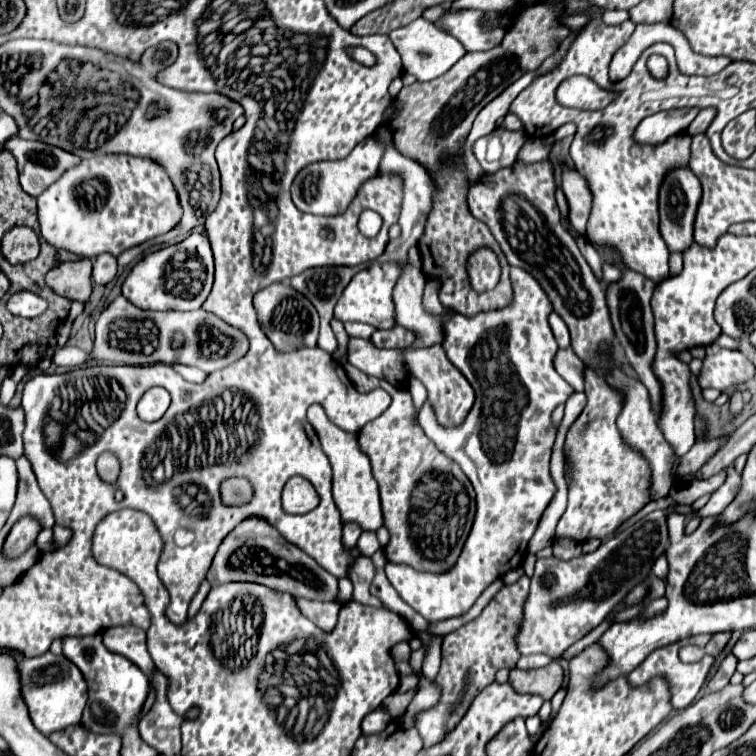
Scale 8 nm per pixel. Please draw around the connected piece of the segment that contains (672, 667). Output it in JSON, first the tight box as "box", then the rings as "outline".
{"box":[628,634,714,710],"outline":[[[700,634],[700,636],[692,636],[692,638],[684,638],[680,642],[676,642],[674,646],[664,646],[660,650],[654,650],[640,666],[636,666],[636,670],[632,674],[628,674],[628,684],[630,686],[644,686],[648,684],[650,680],[654,678],[666,678],[668,682],[668,688],[670,688],[670,700],[672,700],[672,708],[674,710],[682,710],[686,706],[692,704],[692,700],[696,698],[696,694],[700,692],[702,684],[706,682],[712,666],[714,666],[714,656],[704,656],[700,662],[696,664],[682,664],[680,658],[678,658],[678,650],[684,646],[684,644],[694,644],[694,646],[706,646],[710,642],[712,634]]]}

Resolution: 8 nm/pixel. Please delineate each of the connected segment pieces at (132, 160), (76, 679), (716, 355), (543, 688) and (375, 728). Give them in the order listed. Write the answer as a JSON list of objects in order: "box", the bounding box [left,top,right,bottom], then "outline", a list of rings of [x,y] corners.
[{"box":[38,154,182,258],"outline":[[[126,154],[82,160],[80,166],[76,166],[76,170],[68,170],[68,174],[60,178],[60,182],[52,184],[48,190],[44,190],[44,194],[38,196],[38,220],[40,220],[42,238],[48,244],[56,246],[58,250],[62,248],[82,258],[84,256],[94,258],[104,252],[118,256],[136,244],[166,234],[178,224],[180,218],[182,218],[180,202],[176,198],[176,192],[166,172],[152,160],[126,156]]]},{"box":[20,652,88,736],"outline":[[[44,652],[36,658],[22,658],[20,674],[22,674],[22,690],[24,690],[24,700],[28,702],[30,718],[42,734],[50,736],[52,732],[80,724],[82,710],[88,700],[88,688],[82,672],[66,656]]]},{"box":[698,344,754,390],"outline":[[[710,344],[706,348],[706,360],[698,376],[700,388],[716,388],[728,390],[740,386],[754,378],[754,364],[736,350],[720,348],[718,344]]]},{"box":[508,660,562,700],"outline":[[[556,660],[550,662],[548,666],[536,668],[536,670],[512,668],[508,682],[520,694],[538,694],[544,700],[550,700],[560,690],[562,668]]]},{"box":[362,706,392,736],"outline":[[[380,706],[380,708],[372,710],[372,712],[368,714],[368,718],[362,720],[362,734],[364,734],[364,736],[380,734],[380,732],[388,726],[390,720],[392,720],[392,716],[390,716],[390,714]]]}]

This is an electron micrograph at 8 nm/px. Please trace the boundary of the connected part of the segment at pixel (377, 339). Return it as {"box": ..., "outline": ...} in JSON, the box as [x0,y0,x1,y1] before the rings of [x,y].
{"box":[372,324,416,348],"outline":[[[396,324],[390,330],[378,330],[376,334],[372,334],[372,344],[378,348],[404,348],[416,342],[416,334],[412,334],[412,330]]]}

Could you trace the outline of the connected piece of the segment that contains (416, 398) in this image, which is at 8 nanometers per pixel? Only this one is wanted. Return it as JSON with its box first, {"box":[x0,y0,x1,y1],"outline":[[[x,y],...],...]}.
{"box":[408,380,426,416],"outline":[[[410,380],[410,386],[408,386],[410,394],[412,394],[412,402],[414,402],[414,408],[416,408],[416,416],[422,408],[422,404],[426,402],[426,388],[418,382],[418,380]]]}

